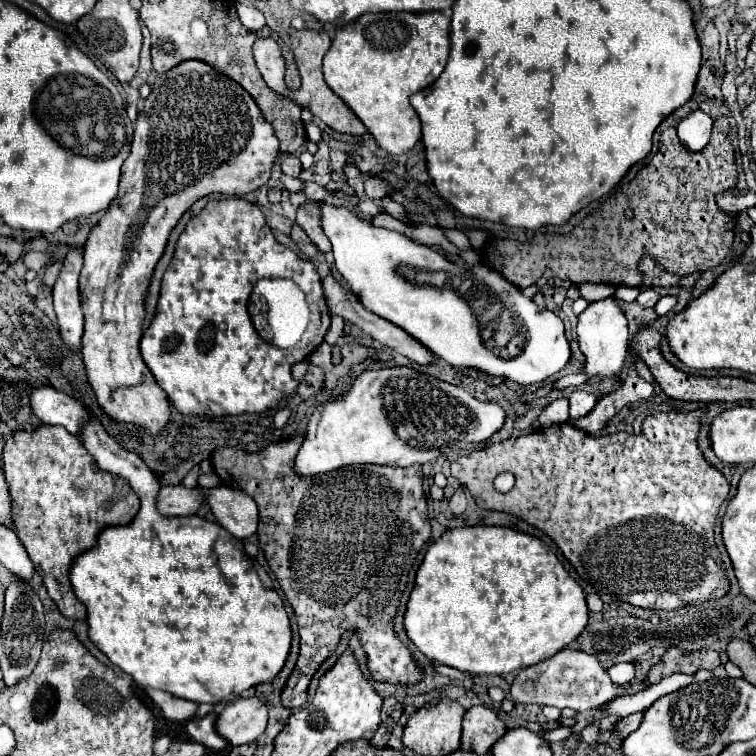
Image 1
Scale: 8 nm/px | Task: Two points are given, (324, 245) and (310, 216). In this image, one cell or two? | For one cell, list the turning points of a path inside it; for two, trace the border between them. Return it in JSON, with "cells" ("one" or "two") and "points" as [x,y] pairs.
{"cells":"one","points":[[310,231]]}

